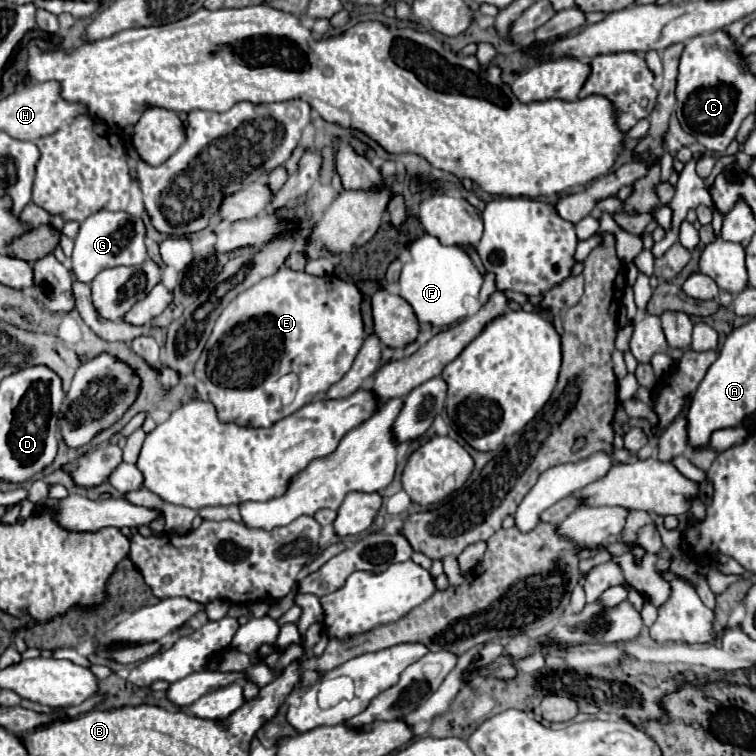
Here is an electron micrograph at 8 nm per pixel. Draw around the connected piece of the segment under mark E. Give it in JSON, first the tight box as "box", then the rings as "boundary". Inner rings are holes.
{"box":[194,267,366,427],"boundary":[[[288,267],[278,269],[276,275],[266,277],[240,293],[220,313],[204,353],[200,355],[194,369],[198,379],[198,397],[216,407],[218,419],[222,423],[236,423],[244,427],[268,427],[296,413],[296,409],[312,403],[320,393],[326,393],[352,367],[352,361],[366,337],[360,303],[362,295],[354,283],[342,281],[338,277],[314,277],[304,271],[292,271]],[[288,371],[298,375],[300,387],[294,401],[290,405],[282,405],[276,391],[276,381]]]}

